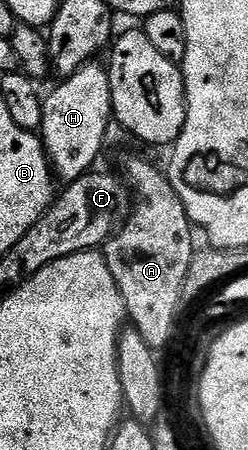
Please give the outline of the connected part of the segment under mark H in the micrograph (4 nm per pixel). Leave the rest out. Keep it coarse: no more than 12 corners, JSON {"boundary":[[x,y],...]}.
{"boundary":[[92,60],[43,100],[43,147],[64,183],[96,169],[113,126]]}

